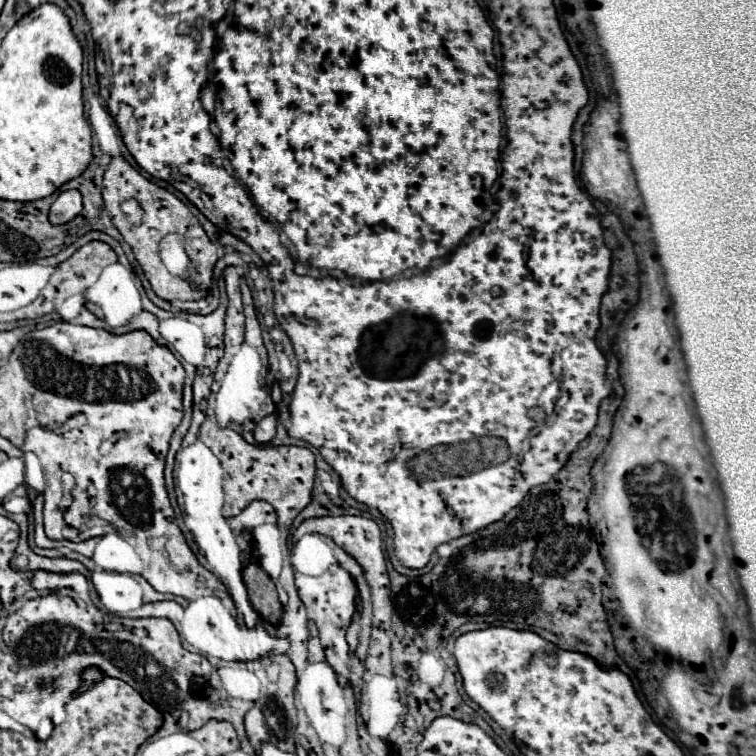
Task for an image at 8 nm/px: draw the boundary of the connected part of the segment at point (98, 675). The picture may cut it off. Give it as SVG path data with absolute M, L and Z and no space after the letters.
M89 666L89 668L85 668L85 670L81 672L81 686L77 688L77 694L81 694L81 692L89 690L89 686L93 686L95 682L99 682L101 678L105 678L105 672L97 670L95 666Z

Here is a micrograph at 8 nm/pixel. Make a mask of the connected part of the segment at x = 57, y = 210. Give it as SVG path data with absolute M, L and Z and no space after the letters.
M65 190L53 202L51 212L49 212L49 220L51 220L51 224L65 224L65 222L73 220L79 212L81 212L79 190Z

